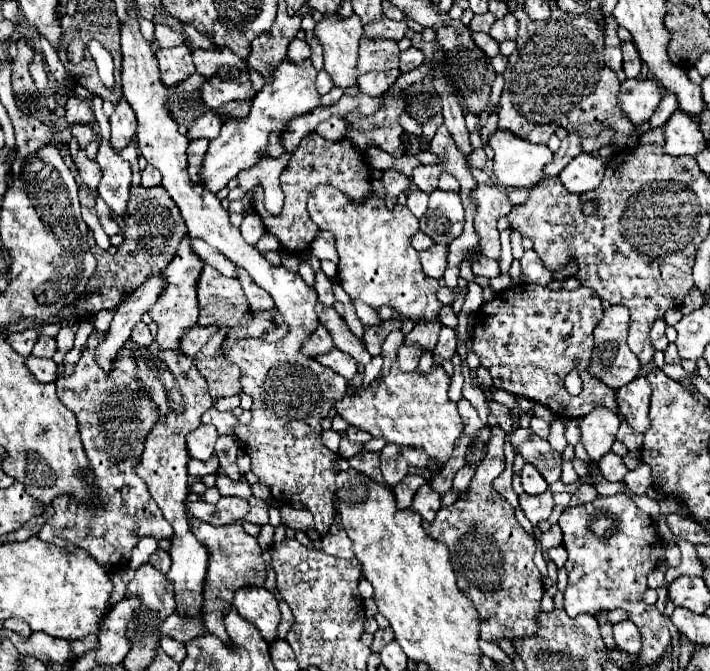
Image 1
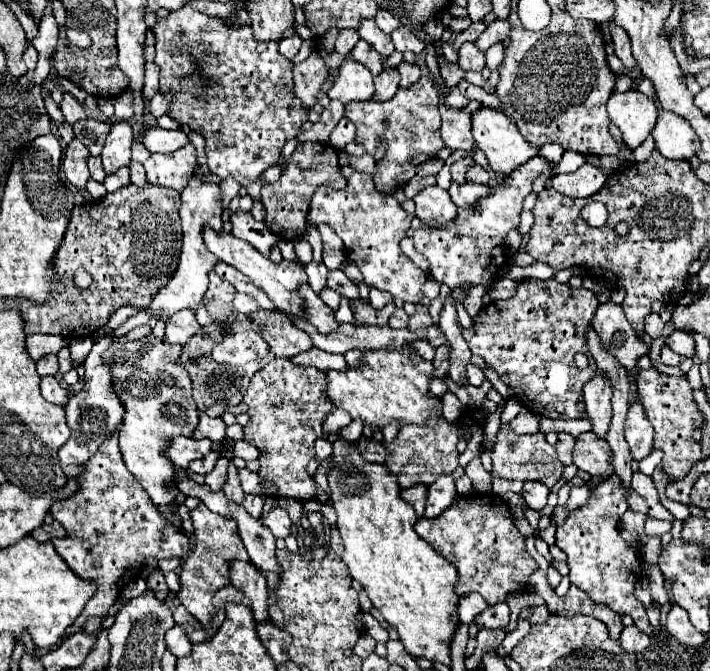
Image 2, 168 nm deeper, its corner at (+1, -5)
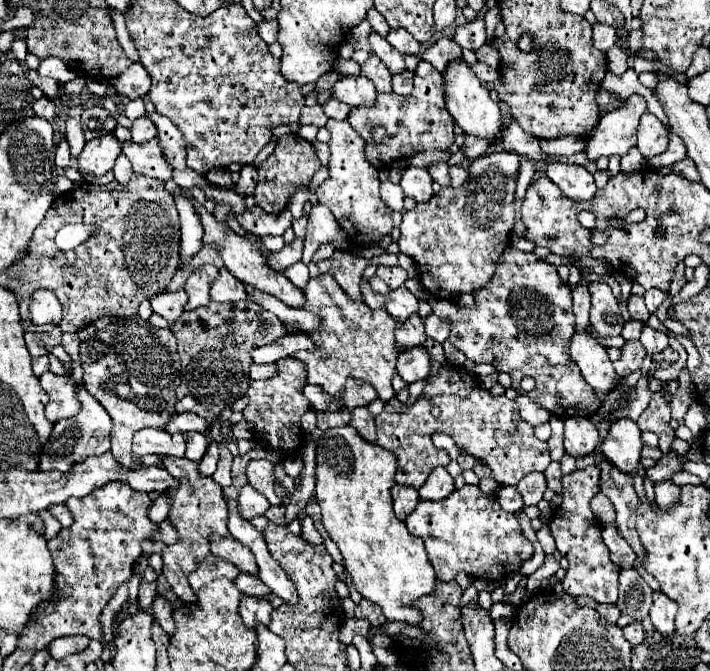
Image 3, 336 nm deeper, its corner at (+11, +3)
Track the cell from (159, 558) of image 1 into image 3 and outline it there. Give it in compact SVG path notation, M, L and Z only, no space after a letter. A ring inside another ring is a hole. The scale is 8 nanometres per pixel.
M141 580L141 584L139 584L139 604L141 604L141 608L151 610L151 604L155 600L155 588L157 588L155 582Z

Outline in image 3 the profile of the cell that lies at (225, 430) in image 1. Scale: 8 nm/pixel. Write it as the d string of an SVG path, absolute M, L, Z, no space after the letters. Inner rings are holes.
M195 412L177 414L165 426L165 430L169 434L177 434L177 432L181 432L181 434L185 434L185 432L205 432L205 428L207 428L207 422L201 416L197 416Z

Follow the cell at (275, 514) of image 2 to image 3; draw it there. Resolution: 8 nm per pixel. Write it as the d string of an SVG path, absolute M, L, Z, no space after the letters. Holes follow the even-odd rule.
M245 484L241 488L239 494L239 506L241 506L241 516L245 516L245 520L253 520L257 516L265 516L265 512L271 508L269 500L265 496L261 496L259 492L255 492L249 484Z

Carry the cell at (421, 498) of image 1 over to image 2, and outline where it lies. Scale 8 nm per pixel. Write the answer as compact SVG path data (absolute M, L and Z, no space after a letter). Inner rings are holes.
M439 476L439 478L429 486L425 516L427 516L427 518L439 516L445 508L449 508L449 506L455 502L455 498L457 498L457 490L455 490L455 480L453 480L453 476Z

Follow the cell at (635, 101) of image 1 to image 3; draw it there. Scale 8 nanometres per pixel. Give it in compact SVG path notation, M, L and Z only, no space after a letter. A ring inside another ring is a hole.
M633 94L621 108L603 114L593 136L587 140L587 156L589 160L597 160L599 156L627 154L637 144L637 126L639 118L645 112L645 100L639 94Z

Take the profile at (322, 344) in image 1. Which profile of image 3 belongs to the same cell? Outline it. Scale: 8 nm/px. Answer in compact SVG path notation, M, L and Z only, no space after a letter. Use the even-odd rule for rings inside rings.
M251 300L243 302L209 302L203 308L183 312L173 324L177 352L181 358L181 384L177 386L177 412L197 412L205 420L213 420L223 408L241 398L251 382L249 366L251 350L271 344L289 334L281 320ZM225 332L237 332L233 346L221 346Z

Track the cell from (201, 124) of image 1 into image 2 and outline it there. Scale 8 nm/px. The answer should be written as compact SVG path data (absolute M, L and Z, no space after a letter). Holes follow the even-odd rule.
M151 126L151 128L147 128L147 132L143 132L141 142L149 152L169 154L169 152L175 152L177 148L185 146L189 142L189 138L183 130L163 130L159 126Z

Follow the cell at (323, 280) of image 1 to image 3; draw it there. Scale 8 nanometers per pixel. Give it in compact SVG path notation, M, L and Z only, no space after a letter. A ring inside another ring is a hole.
M315 204L309 212L309 226L307 226L307 236L305 236L305 250L303 250L303 264L309 264L313 254L321 244L333 242L337 234L337 250L349 250L349 242L345 240L345 234L341 232L341 226L333 220L333 214L321 206Z

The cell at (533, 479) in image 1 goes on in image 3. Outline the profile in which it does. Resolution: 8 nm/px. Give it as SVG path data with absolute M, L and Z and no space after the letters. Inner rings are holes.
M531 472L531 474L523 476L523 478L519 480L519 484L517 484L517 490L521 492L525 506L537 504L537 502L543 498L545 488L547 488L545 476L539 474L539 472Z

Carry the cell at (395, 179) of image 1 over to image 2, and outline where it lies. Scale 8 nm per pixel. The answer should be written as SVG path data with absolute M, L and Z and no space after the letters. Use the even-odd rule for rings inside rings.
M431 74L421 76L417 84L413 84L409 90L399 90L391 100L387 102L351 102L345 106L345 116L357 126L357 142L365 146L367 152L375 154L379 140L387 140L389 148L383 160L377 162L377 172L373 176L373 182L379 184L379 190L383 188L385 194L393 194L397 190L403 178L411 178L415 174L413 168L417 164L423 164L437 156L437 152L445 146L439 128L441 128L441 116L439 116L439 90Z

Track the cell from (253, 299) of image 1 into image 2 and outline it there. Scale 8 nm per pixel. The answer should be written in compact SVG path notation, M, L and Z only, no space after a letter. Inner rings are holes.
M235 294L233 306L235 306L237 312L243 312L243 314L251 314L251 312L255 312L259 308L257 302L251 296L247 296L247 294Z

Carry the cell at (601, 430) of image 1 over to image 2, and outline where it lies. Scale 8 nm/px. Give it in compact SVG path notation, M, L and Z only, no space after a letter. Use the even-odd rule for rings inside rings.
M597 370L597 376L583 386L585 408L589 420L593 422L593 432L599 438L605 438L611 422L611 382L609 378Z

